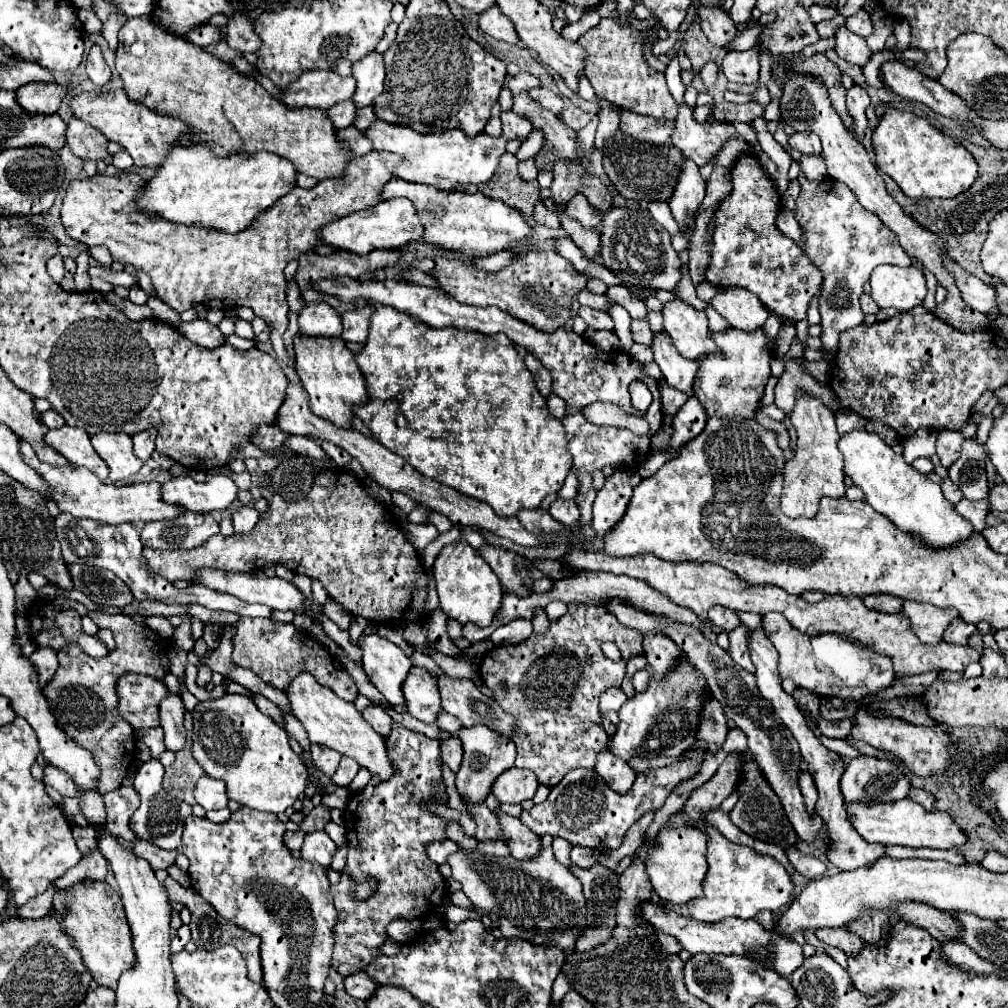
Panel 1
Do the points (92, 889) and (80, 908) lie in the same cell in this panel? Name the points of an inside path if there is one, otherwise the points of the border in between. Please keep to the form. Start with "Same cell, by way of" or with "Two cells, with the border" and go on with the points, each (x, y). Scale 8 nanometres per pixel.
Same cell, by way of (87, 900)

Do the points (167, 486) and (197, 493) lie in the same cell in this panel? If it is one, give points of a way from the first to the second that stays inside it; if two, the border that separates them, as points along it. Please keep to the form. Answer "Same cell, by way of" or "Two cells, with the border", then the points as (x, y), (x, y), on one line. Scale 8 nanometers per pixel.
Same cell, by way of (179, 494)

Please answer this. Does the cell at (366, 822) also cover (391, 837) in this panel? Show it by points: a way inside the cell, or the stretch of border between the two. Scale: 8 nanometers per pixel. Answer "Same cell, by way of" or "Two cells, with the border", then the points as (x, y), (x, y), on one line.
Same cell, by way of (371, 841)

